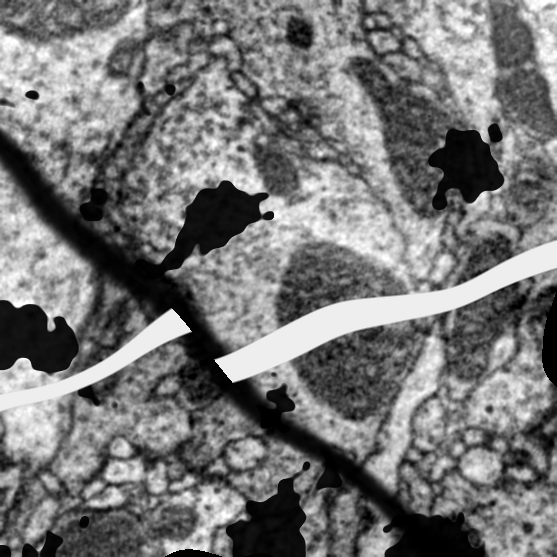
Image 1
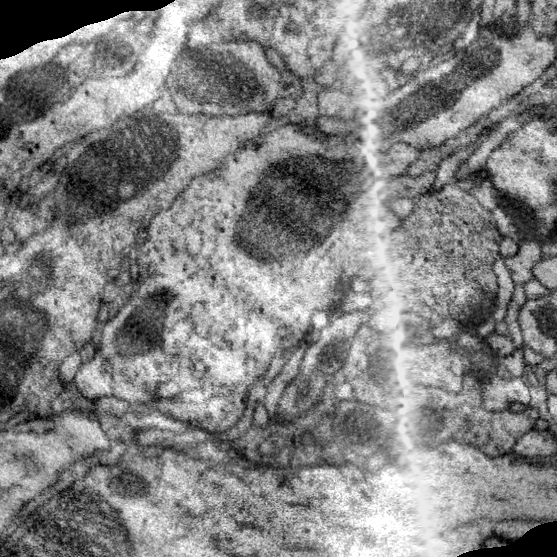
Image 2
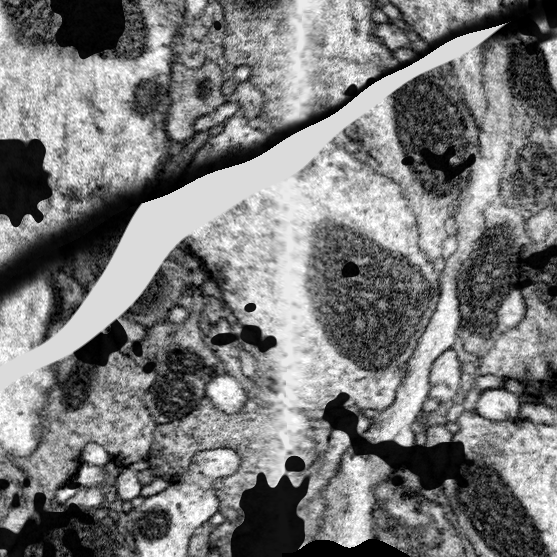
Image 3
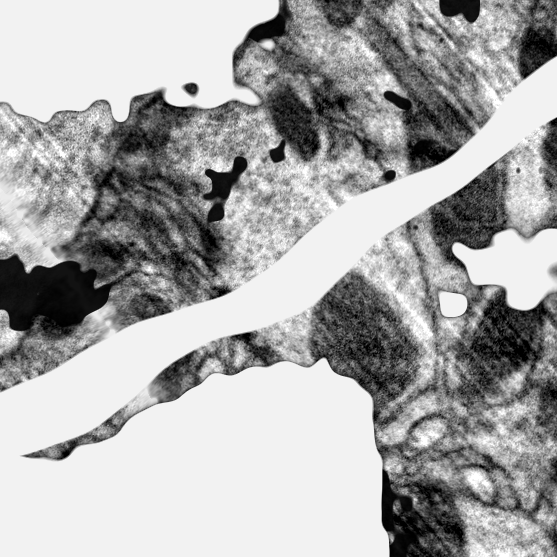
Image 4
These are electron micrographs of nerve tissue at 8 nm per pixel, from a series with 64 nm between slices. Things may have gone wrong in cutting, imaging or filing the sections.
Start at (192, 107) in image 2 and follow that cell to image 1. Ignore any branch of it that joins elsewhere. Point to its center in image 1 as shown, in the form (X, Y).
(481, 319)

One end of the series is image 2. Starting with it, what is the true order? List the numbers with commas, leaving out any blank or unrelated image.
2, 4, 1, 3

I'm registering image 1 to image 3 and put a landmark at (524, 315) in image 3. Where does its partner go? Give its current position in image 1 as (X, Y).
(514, 355)

